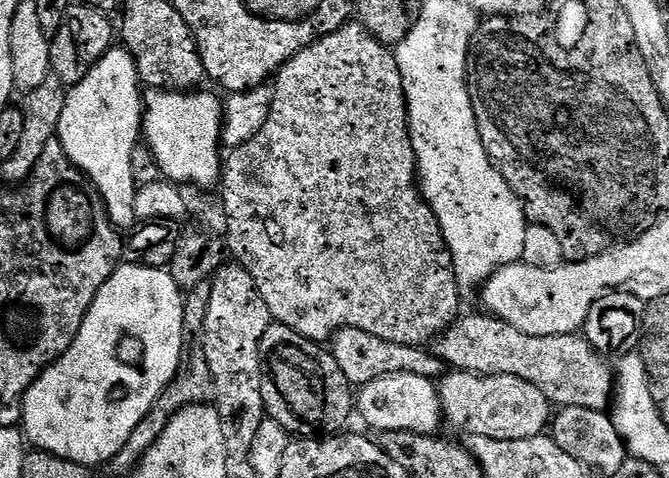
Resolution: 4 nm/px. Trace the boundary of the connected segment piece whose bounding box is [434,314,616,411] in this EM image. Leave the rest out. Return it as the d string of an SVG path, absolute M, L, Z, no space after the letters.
M485 315L459 319L435 341L435 355L445 365L453 364L453 369L469 374L518 376L546 390L558 388L563 394L559 403L565 407L600 411L611 407L616 392L613 365L583 335L534 335L515 328L507 320Z

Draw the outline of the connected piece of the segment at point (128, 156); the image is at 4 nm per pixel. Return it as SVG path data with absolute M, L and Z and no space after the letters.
M112 46L105 53L103 57L95 65L93 65L86 75L74 86L70 88L70 91L64 97L64 109L62 110L62 118L60 119L60 126L58 129L58 144L64 147L64 152L93 180L94 183L100 187L102 195L108 199L108 204L112 208L128 208L132 204L132 199L136 196L136 172L132 169L132 159L136 156L136 143L141 143L142 140L142 125L144 122L144 113L146 111L146 96L145 93L140 93L142 89L142 77L140 70L136 64L136 58L128 51L127 47L124 46Z

